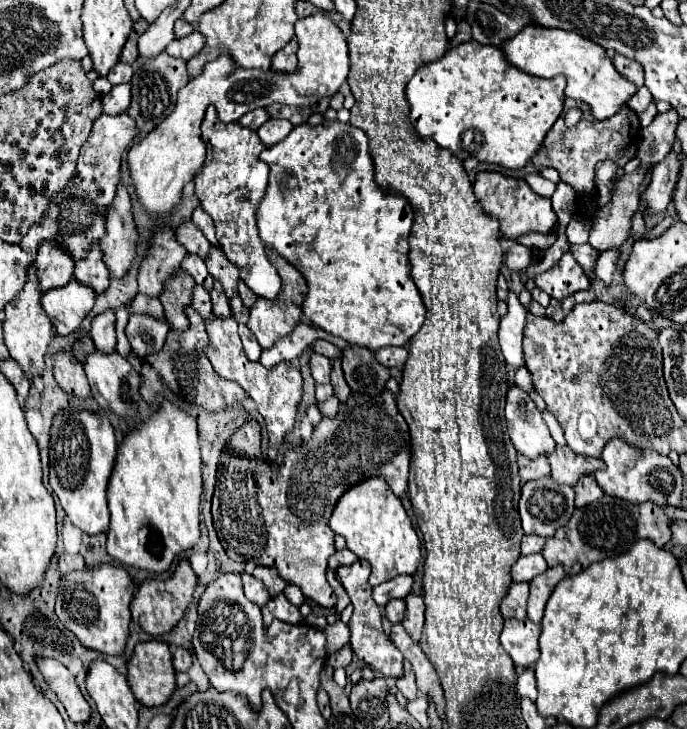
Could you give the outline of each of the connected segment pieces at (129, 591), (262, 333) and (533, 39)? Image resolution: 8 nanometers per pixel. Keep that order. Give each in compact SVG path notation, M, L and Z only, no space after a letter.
M102 563L82 571L68 571L56 591L58 619L80 639L84 647L106 655L120 655L126 645L130 625L130 601L134 595L134 581L120 565Z
M266 245L266 255L270 259L270 263L276 267L280 279L282 279L282 289L278 293L276 299L258 299L252 307L250 307L250 319L248 319L248 329L254 333L256 341L260 343L262 349L268 349L274 345L276 339L280 337L286 337L294 327L296 323L300 321L302 317L302 301L306 297L306 291L308 291L308 285L306 285L306 279L300 275L300 271L288 263L282 255L278 255L270 245Z
M524 27L516 37L508 39L504 45L506 59L520 67L522 71L536 75L536 77L556 77L566 75L566 97L580 99L588 103L590 113L594 119L610 119L614 113L620 111L622 105L628 103L628 99L638 91L632 81L622 77L616 67L612 65L612 59L606 55L602 47L596 43L590 43L590 39L582 39L580 35L574 35L572 31L554 31L546 27Z

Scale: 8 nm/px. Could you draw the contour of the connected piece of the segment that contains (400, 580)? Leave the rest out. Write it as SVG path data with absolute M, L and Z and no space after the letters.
M396 575L388 583L380 583L378 587L374 587L372 597L380 607L384 607L390 599L404 599L410 589L412 589L412 577L410 575Z

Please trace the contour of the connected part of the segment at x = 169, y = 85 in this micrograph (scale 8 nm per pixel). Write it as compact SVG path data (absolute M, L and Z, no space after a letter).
M162 51L156 57L138 59L136 65L140 65L140 67L134 71L134 77L130 81L132 103L128 107L128 115L136 121L138 133L148 135L150 129L154 129L158 123L162 123L162 119L166 119L166 115L170 115L170 111L174 111L176 95L178 95L180 87L184 87L190 79L186 73L186 61L170 57L166 51Z

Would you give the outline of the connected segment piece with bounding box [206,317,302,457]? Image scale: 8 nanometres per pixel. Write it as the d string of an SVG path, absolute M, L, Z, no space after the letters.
M212 317L206 319L206 333L208 333L208 347L206 347L206 357L212 363L214 371L230 381L236 381L242 385L242 389L252 397L256 403L258 413L264 417L266 429L268 429L268 457L276 457L276 451L284 439L284 435L292 429L296 421L296 411L298 403L302 397L302 377L296 365L290 361L282 361L274 365L272 369L262 367L260 363L248 361L244 351L242 351L242 341L238 337L238 323L234 323L232 317Z

